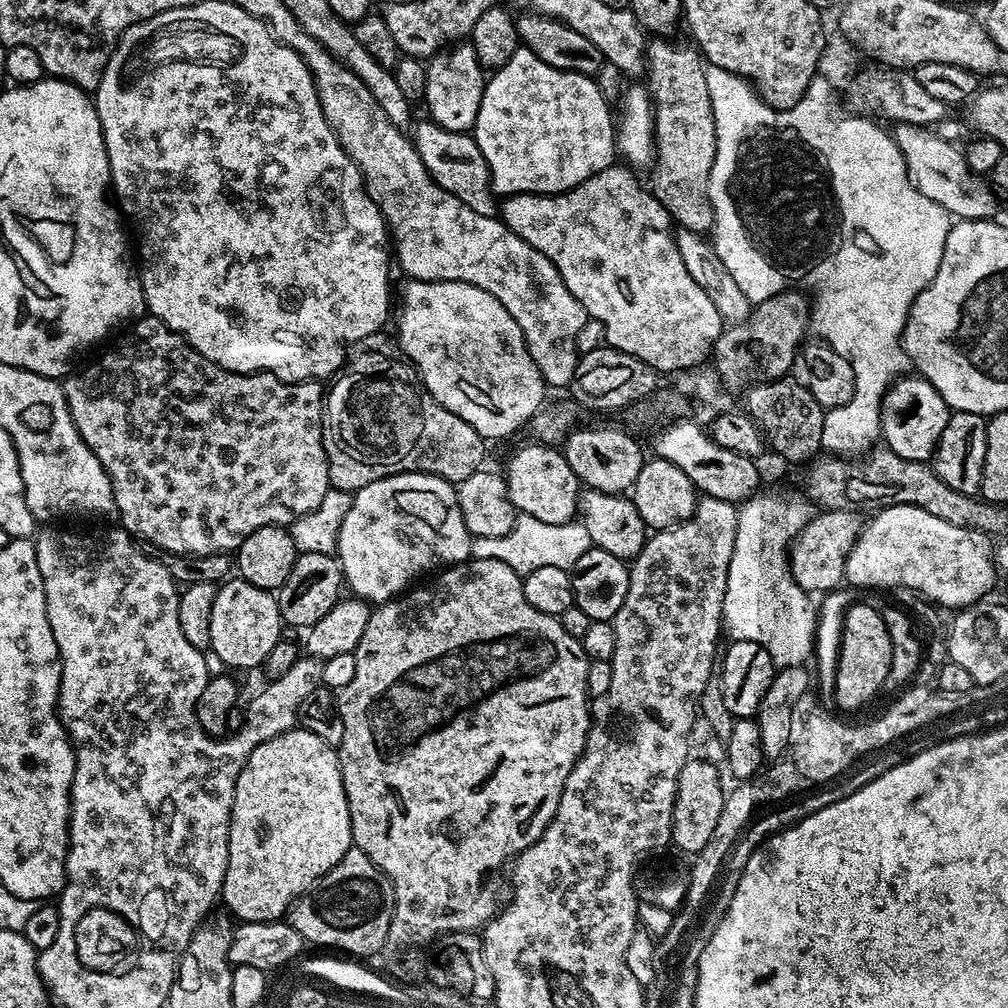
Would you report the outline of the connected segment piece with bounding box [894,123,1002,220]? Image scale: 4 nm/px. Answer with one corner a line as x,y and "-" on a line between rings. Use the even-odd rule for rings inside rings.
917,124
895,125
894,139
898,150
902,150
906,170
912,185
930,202
938,202
947,210
949,217
956,220
990,220
1002,206
991,183
983,175
971,170
964,158
964,152
944,139
943,135

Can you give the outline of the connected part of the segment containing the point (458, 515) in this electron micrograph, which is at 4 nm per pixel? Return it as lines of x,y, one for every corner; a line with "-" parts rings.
399,472
370,482
370,486
362,486
356,491
350,511
342,518
341,529
338,530
335,555
344,573
344,584
352,587
351,595
368,601
369,605
379,606
401,595
413,583
411,580
415,576
431,568
440,570
469,559
473,539
466,530
455,487
449,480
425,472

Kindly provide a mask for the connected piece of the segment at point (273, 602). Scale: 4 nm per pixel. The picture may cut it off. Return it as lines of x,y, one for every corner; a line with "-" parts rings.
229,578
217,587
214,610
210,610
210,649
225,666
259,669
280,639
280,602
269,589
239,578

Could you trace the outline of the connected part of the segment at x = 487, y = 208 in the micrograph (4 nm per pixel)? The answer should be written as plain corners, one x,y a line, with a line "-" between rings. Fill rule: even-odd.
431,118
417,119
410,128
410,139
416,148
418,158
432,175
432,180
442,186
450,194
454,194
474,214
496,216
498,212
498,196
492,191
492,175
488,173
486,158
482,158
482,150
478,150
475,135
467,132
455,132
438,126

